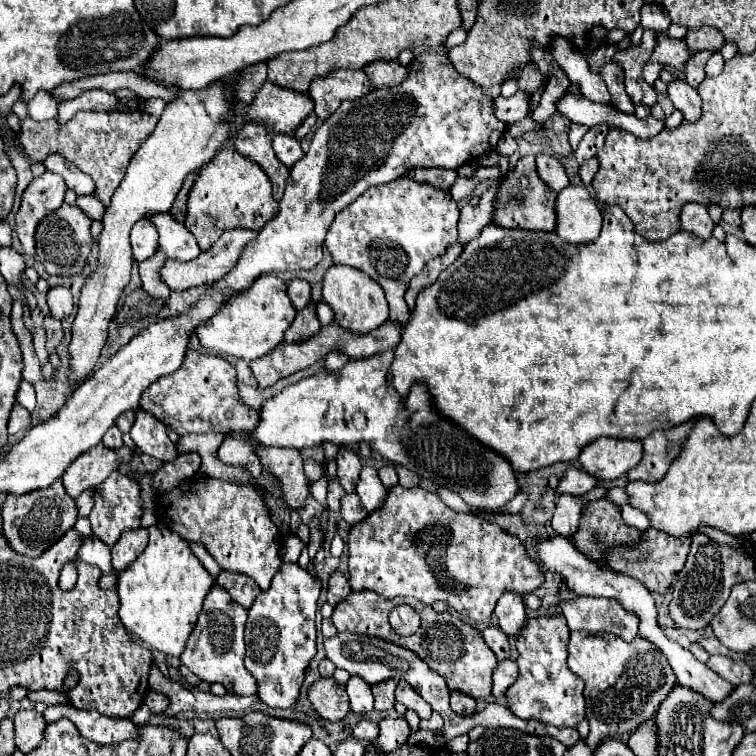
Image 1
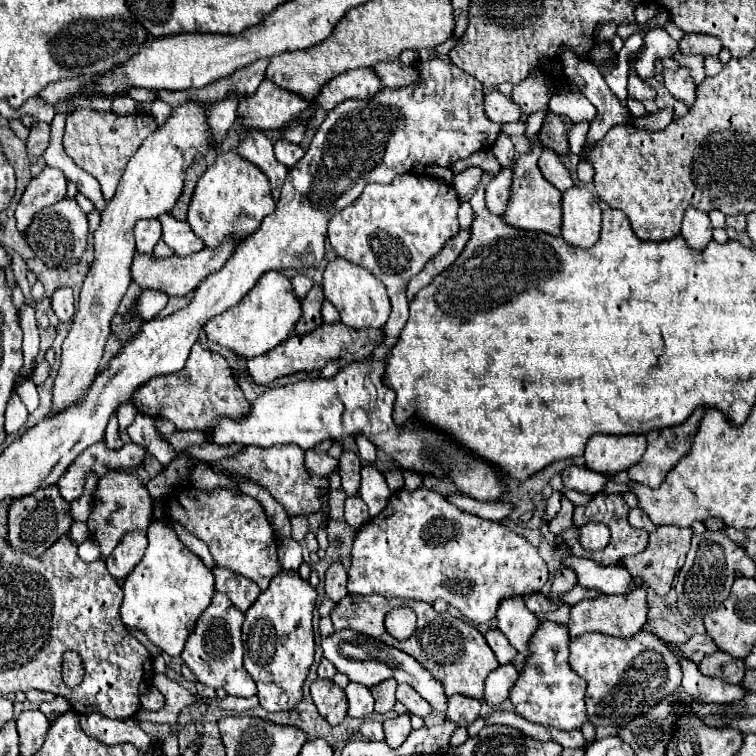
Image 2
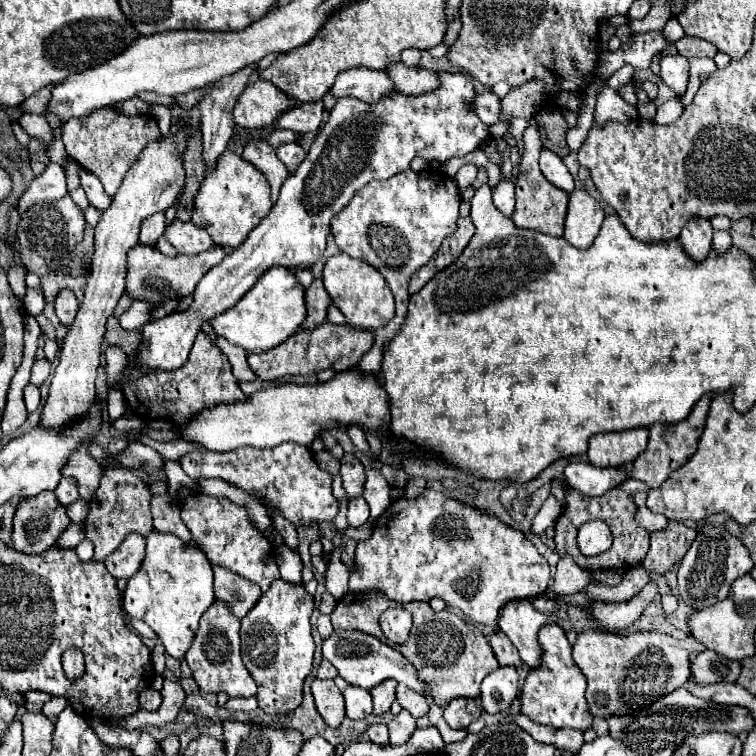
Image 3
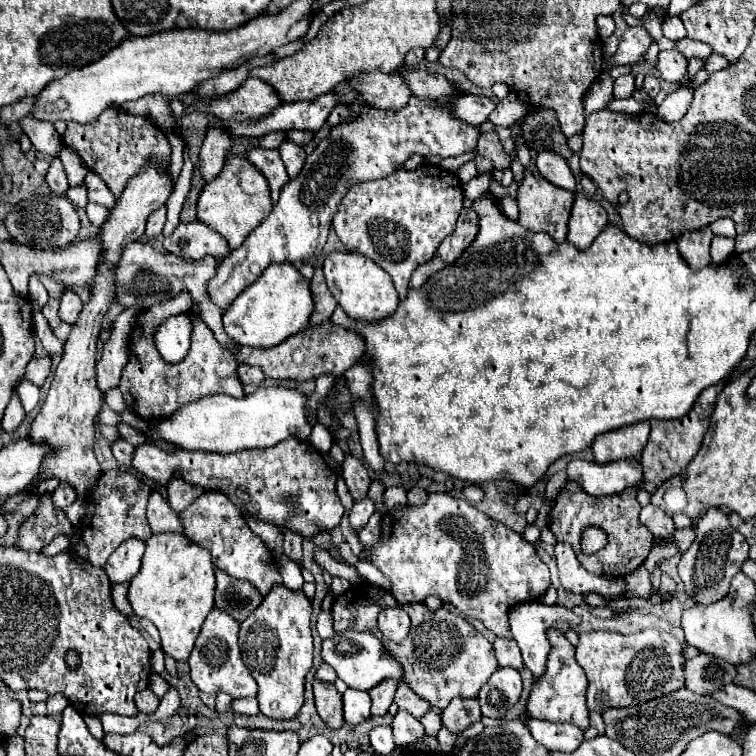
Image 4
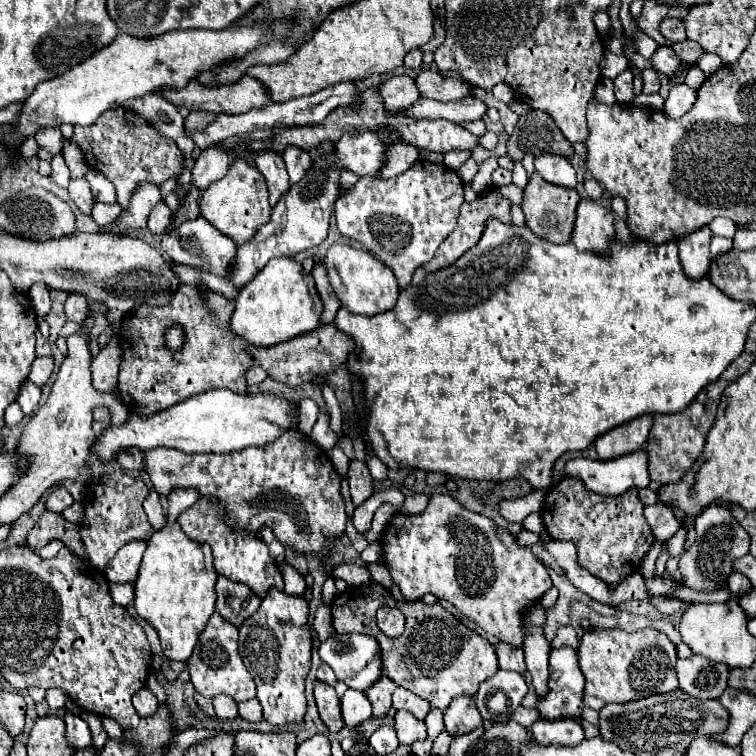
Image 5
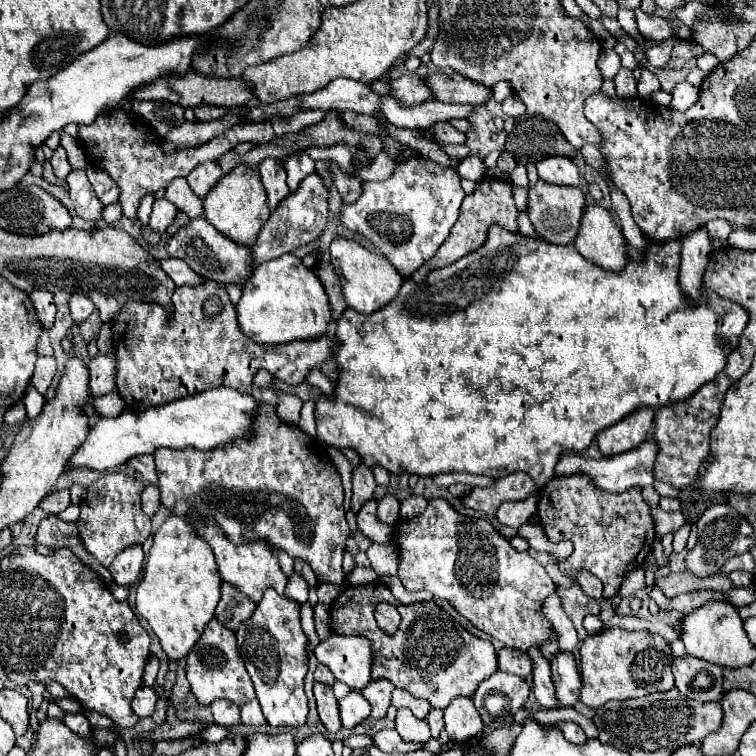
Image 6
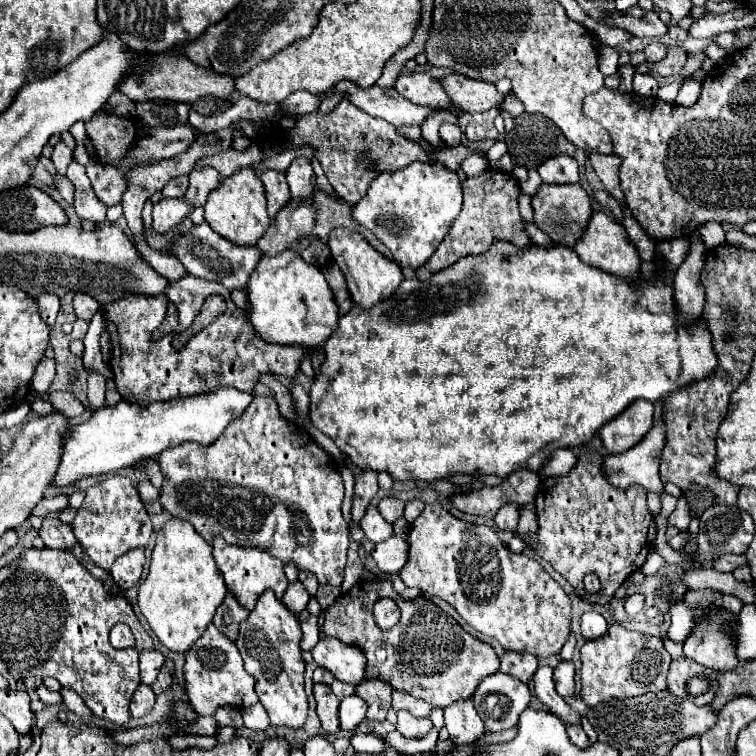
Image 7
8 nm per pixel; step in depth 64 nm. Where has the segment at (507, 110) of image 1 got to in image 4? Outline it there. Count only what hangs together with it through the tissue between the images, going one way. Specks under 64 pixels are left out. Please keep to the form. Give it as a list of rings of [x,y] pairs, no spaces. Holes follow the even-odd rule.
[[[462,94],[450,104],[452,116],[466,120],[472,126],[478,126],[488,120],[488,114],[496,108],[496,104],[486,96],[474,96],[474,94]]]

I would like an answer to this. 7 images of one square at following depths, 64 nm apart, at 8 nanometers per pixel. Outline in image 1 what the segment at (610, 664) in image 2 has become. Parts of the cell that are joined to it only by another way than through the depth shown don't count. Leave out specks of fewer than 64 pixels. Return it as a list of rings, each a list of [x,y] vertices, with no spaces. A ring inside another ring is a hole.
[[[572,632],[568,666],[586,682],[586,718],[590,722],[586,744],[592,750],[606,734],[630,734],[640,722],[648,720],[678,682],[668,660],[664,660],[664,654],[642,636],[624,642],[612,634]]]

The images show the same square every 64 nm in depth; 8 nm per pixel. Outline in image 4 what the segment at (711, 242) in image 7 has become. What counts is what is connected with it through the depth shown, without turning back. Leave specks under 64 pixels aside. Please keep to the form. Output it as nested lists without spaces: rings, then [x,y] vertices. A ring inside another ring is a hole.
[[[718,218],[716,222],[710,224],[710,228],[716,236],[730,236],[730,238],[736,236],[736,228],[734,228],[734,222],[730,218]]]

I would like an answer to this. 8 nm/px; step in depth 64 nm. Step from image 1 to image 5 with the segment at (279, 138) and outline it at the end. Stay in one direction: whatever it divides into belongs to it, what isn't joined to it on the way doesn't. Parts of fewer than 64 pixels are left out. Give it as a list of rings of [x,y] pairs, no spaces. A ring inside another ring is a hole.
[[[296,146],[286,148],[286,152],[282,154],[282,158],[284,158],[286,168],[288,168],[288,174],[290,174],[290,184],[296,184],[298,180],[302,180],[304,174],[312,166],[310,154],[306,150],[302,150],[302,148],[296,148]]]

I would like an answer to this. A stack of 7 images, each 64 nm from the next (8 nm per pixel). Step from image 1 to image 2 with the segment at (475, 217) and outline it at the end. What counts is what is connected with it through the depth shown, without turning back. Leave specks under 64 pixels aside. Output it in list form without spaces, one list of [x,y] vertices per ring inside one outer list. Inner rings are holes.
[[[502,168],[500,174],[492,178],[492,182],[486,188],[486,204],[492,214],[502,216],[506,212],[506,204],[510,198],[510,186],[512,186],[512,170]],[[464,200],[464,202],[460,204],[460,226],[470,228],[470,226],[472,226],[472,216],[474,216],[472,206],[470,206],[469,202]]]

